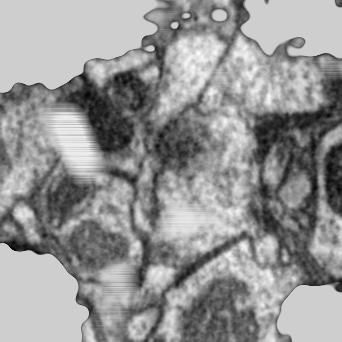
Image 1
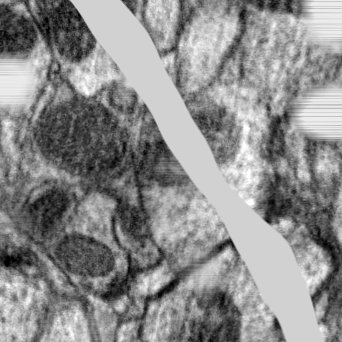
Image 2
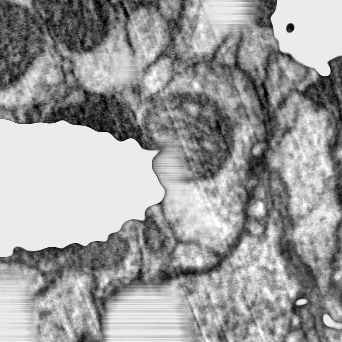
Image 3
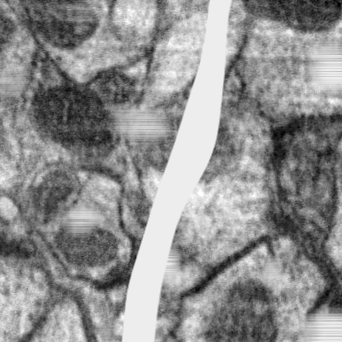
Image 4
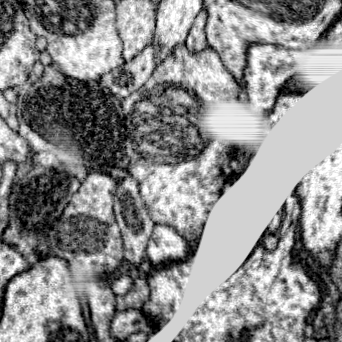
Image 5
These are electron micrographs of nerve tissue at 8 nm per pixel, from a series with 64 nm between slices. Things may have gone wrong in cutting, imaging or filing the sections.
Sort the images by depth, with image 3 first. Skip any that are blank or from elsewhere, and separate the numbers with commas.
3, 5, 2, 4, 1

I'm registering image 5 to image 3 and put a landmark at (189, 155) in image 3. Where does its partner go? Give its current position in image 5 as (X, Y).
(173, 142)

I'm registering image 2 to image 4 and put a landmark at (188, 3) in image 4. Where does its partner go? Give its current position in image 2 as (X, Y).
(205, 0)

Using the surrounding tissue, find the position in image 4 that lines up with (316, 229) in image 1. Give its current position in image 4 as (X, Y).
(335, 234)

